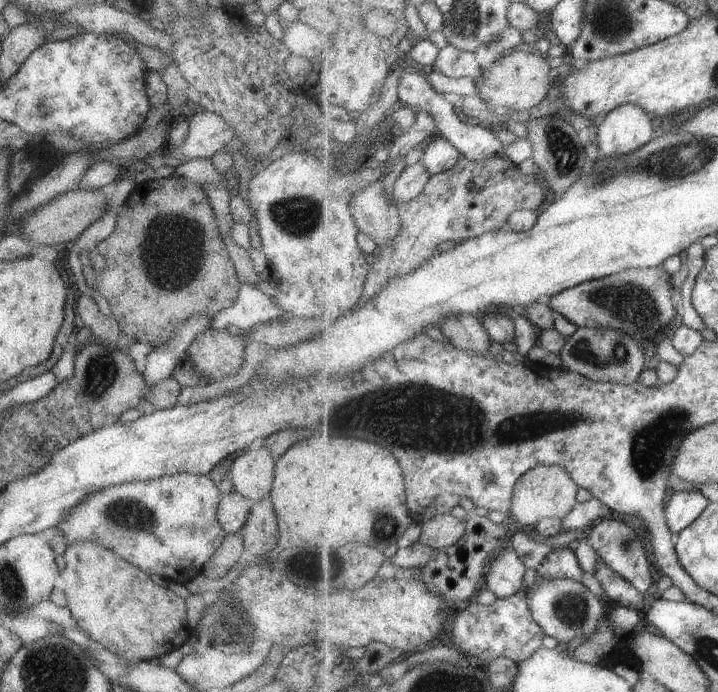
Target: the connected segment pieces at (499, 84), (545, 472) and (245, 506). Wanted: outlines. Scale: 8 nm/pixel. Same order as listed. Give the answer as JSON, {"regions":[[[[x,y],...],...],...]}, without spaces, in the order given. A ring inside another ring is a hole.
{"regions":[[[[526,47],[503,53],[502,57],[484,68],[481,78],[474,80],[477,84],[477,94],[483,102],[493,104],[493,106],[507,104],[517,110],[535,108],[537,104],[541,104],[547,98],[547,94],[553,88],[553,80],[551,80],[549,72],[551,72],[554,63],[546,55]]],[[[538,464],[528,470],[517,482],[513,492],[513,506],[509,510],[510,521],[519,528],[531,531],[547,517],[564,519],[577,506],[580,486],[573,480],[567,467],[556,464]]],[[[233,490],[223,494],[217,506],[217,522],[225,533],[238,534],[247,522],[252,503]]]]}

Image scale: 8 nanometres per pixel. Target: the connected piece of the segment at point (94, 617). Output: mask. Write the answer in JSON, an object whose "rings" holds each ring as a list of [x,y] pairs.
{"rings":[[[81,540],[68,544],[62,556],[65,566],[59,576],[65,584],[65,606],[85,635],[119,659],[156,659],[191,637],[183,598],[154,584],[137,566],[97,543]]]}

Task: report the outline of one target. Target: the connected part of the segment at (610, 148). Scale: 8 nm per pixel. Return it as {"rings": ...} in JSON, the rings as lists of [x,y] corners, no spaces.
{"rings":[[[622,104],[609,112],[597,131],[600,155],[627,156],[653,140],[653,118],[636,104]]]}

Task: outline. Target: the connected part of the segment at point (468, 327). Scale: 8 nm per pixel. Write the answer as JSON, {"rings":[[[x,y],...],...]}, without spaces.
{"rings":[[[471,314],[451,316],[447,322],[438,326],[442,335],[463,352],[491,354],[491,344],[494,339],[489,336],[480,317]]]}

